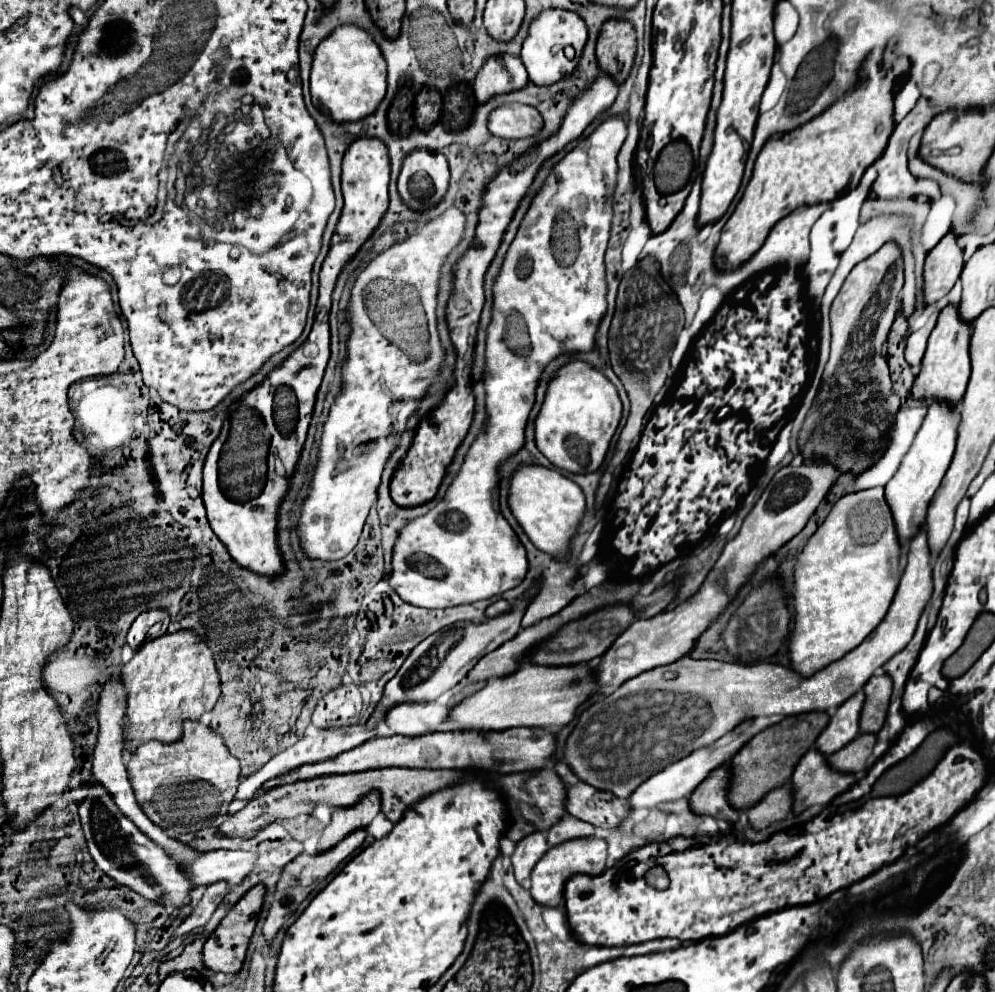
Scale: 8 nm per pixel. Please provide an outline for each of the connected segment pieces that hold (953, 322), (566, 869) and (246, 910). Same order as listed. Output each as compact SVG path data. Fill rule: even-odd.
M946 305L928 339L921 370L912 388L913 397L916 399L938 397L946 399L948 403L956 403L964 395L970 377L970 337L972 337L972 323L962 321L958 305Z
M580 837L576 841L564 841L562 845L550 847L544 857L538 861L538 865L534 867L534 873L530 875L532 879L532 887L530 893L534 897L534 901L538 901L540 905L550 905L556 907L562 901L562 891L564 891L564 883L578 873L586 873L586 875L600 875L606 867L606 839L600 837Z
M256 885L236 905L230 907L226 917L216 927L216 931L204 943L204 949L202 949L204 967L208 967L210 971L222 971L222 973L236 973L236 971L240 971L242 961L246 957L248 941L250 941L252 931L256 927L256 915L258 915L258 911L262 907L262 897L264 897L264 885Z

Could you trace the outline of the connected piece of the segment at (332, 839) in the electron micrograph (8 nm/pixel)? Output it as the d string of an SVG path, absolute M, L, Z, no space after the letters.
M370 791L364 801L358 801L358 805L350 805L348 809L334 809L330 823L324 827L324 833L318 841L318 851L326 851L338 841L346 837L346 833L352 833L354 829L368 827L370 821L380 811L380 793Z

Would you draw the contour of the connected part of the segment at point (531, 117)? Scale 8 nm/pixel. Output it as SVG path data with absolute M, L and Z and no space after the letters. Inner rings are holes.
M522 103L506 105L492 111L488 123L490 133L502 139L534 137L534 133L540 133L542 127L544 127L544 119L538 113L538 109Z

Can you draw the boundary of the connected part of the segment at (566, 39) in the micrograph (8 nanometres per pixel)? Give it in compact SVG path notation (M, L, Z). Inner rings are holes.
M548 9L544 13L540 13L528 31L528 37L522 45L522 63L530 75L530 81L538 87L550 87L566 77L572 75L572 71L576 69L576 65L580 63L580 55L582 49L588 41L588 31L586 31L586 23L582 21L582 17L578 17L572 11L564 11L564 9ZM572 45L576 49L576 59L568 61L564 57L564 47Z

